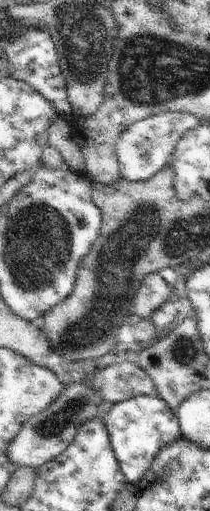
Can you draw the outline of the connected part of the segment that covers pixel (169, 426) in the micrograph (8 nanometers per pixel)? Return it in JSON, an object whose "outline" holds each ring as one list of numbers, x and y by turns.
{"outline":[[139,396,116,404,104,422,108,426,113,447,131,486,144,479,165,448,183,437,175,410,161,396]]}

